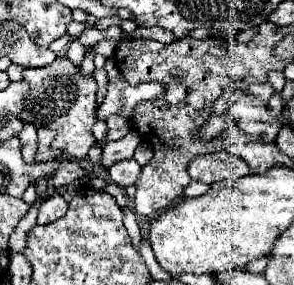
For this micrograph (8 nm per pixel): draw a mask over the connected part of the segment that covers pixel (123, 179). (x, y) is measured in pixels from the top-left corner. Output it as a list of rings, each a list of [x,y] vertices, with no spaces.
[[[134,159],[118,161],[118,163],[114,163],[114,165],[108,167],[108,173],[110,173],[112,183],[116,183],[120,187],[128,187],[128,185],[134,185],[138,181],[138,177],[140,177],[140,165]]]

